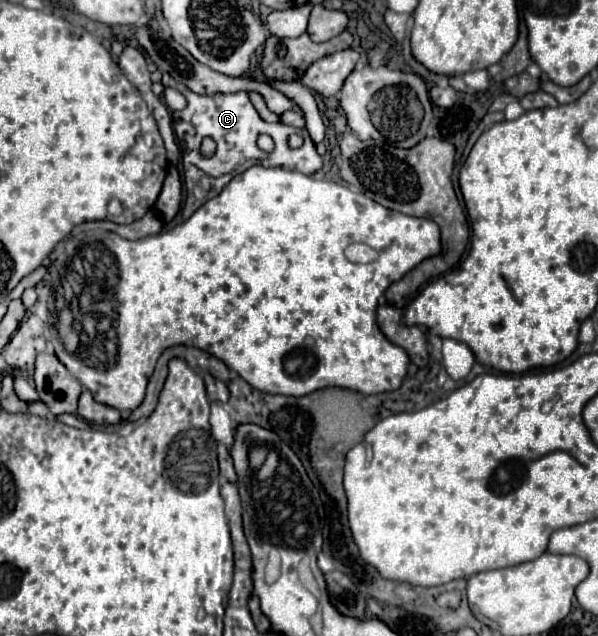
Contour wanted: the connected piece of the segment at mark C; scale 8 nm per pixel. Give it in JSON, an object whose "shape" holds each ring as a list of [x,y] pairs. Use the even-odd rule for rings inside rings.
{"shape":[[[164,73],[162,77],[162,85],[164,87],[174,87],[178,89],[186,99],[188,99],[188,105],[186,109],[182,111],[174,111],[172,113],[172,127],[174,127],[174,133],[184,149],[184,155],[186,155],[186,163],[184,163],[184,183],[186,183],[186,203],[184,203],[184,209],[182,209],[182,215],[184,219],[188,219],[198,207],[200,203],[192,203],[192,195],[194,199],[206,203],[208,199],[212,199],[214,195],[218,195],[224,185],[232,179],[232,169],[242,161],[242,159],[256,159],[256,165],[264,165],[264,167],[278,167],[274,165],[276,159],[270,159],[270,157],[264,157],[264,151],[258,149],[256,145],[256,139],[260,133],[266,133],[274,139],[274,151],[272,155],[280,155],[282,151],[288,151],[288,145],[286,145],[286,139],[290,133],[294,133],[296,129],[290,127],[290,125],[284,125],[284,123],[266,123],[258,111],[254,109],[254,105],[250,103],[248,99],[248,93],[246,91],[238,91],[238,93],[228,93],[228,95],[194,95],[194,91],[190,91],[184,83],[178,83],[174,81],[168,73]],[[204,137],[212,137],[218,145],[214,157],[210,159],[204,159],[200,155],[200,143]],[[222,175],[222,177],[220,177]],[[204,187],[206,189],[200,189]],[[196,193],[202,193],[200,197]]]}

